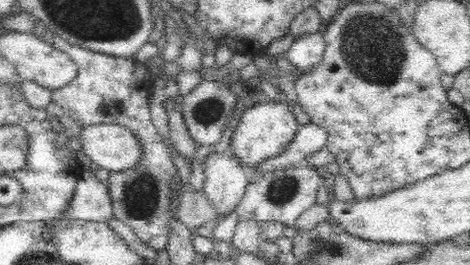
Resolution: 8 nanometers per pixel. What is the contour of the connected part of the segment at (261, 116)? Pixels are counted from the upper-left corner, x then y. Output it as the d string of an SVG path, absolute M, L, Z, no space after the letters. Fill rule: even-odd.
M269 100L256 103L250 106L240 114L240 121L233 129L231 137L231 150L238 164L245 167L246 171L252 168L258 168L262 163L281 155L286 146L292 141L292 138L298 131L297 123L292 107L288 102L271 102Z

